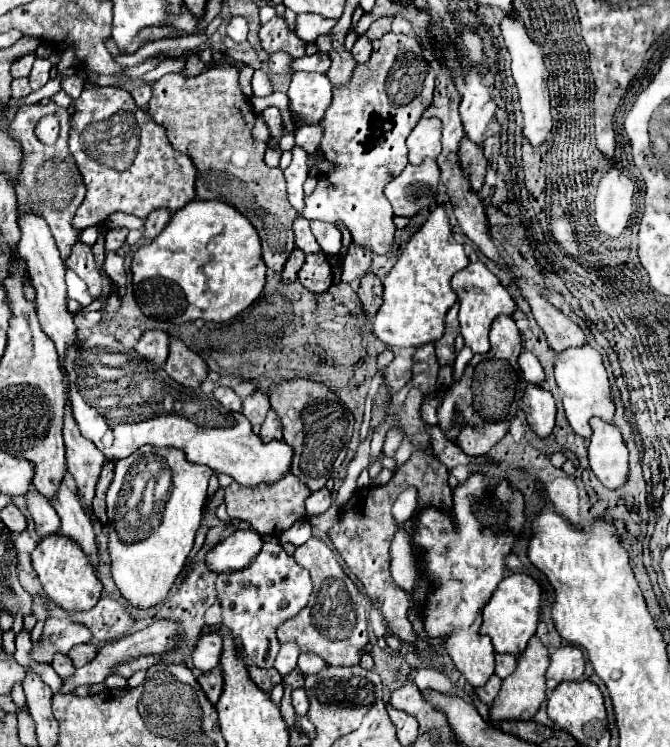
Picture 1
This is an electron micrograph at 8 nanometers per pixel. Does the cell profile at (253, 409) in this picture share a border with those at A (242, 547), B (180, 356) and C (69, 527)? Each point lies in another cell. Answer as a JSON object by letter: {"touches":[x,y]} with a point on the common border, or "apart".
{"A":"apart","B":"apart","C":"apart"}

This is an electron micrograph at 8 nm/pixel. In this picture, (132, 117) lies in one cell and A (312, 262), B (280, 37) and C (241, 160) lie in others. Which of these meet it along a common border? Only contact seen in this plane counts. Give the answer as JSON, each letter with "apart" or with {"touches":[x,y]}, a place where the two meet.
{"A":"apart","B":"apart","C":{"touches":[175,148]}}

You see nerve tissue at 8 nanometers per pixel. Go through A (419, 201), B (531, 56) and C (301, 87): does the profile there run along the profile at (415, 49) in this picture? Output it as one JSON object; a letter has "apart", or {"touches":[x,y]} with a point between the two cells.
{"A":{"touches":[385,186]},"B":"apart","C":{"touches":[328,105]}}

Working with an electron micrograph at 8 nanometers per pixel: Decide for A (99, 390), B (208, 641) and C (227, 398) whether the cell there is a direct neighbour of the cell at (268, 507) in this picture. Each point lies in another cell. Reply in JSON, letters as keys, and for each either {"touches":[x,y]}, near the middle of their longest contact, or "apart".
{"A":{"touches":[261,485]},"B":"apart","C":"apart"}

